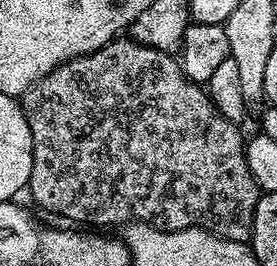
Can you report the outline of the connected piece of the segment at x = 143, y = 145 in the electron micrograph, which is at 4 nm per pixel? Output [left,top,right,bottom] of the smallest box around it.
[20,37,260,243]

